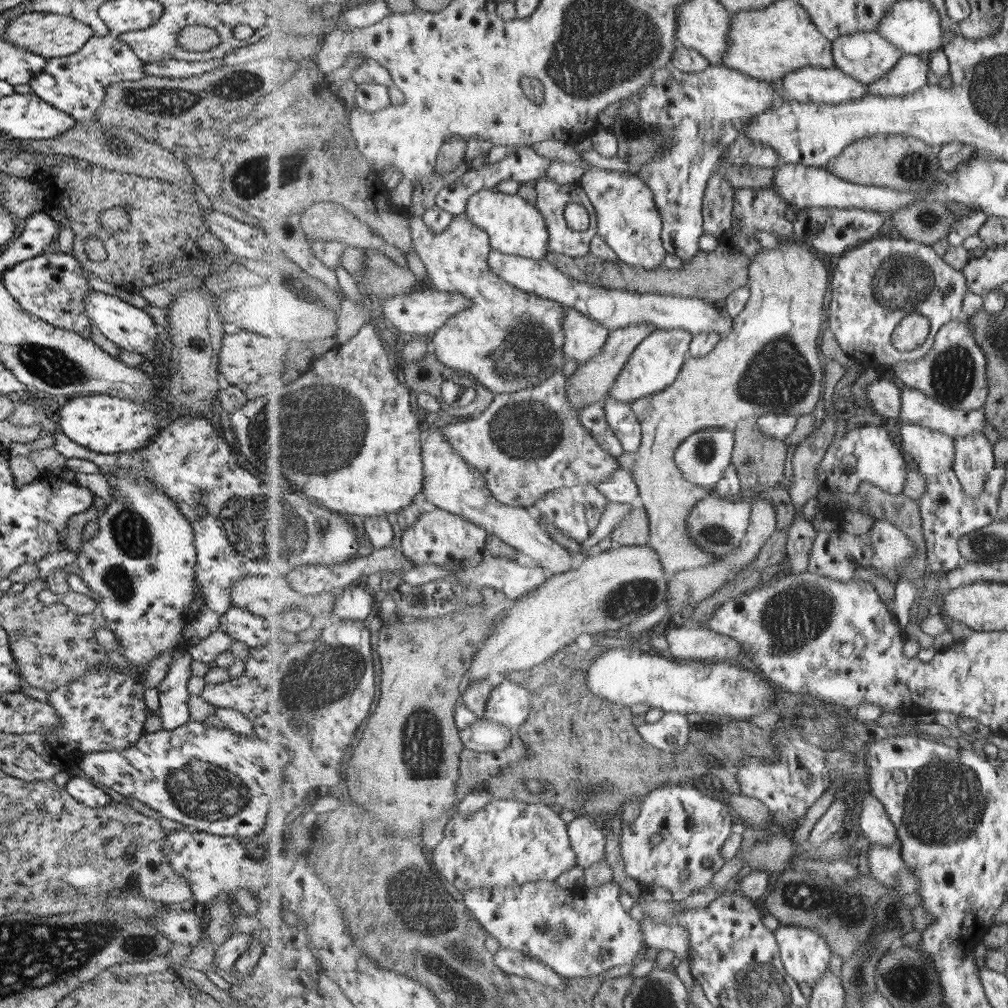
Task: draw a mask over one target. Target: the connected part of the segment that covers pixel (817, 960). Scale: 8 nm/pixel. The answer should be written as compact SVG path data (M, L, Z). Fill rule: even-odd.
M780 925L775 934L776 940L780 944L786 972L798 983L805 982L805 984L814 988L818 980L828 971L827 966L831 962L831 956L834 956L829 942L825 941L825 938L821 937L815 930L801 926Z

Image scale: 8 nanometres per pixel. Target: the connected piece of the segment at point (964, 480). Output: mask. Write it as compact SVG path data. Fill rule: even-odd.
M971 434L965 438L956 435L954 438L957 451L954 472L964 491L976 497L984 489L989 475L995 472L993 444L985 434Z

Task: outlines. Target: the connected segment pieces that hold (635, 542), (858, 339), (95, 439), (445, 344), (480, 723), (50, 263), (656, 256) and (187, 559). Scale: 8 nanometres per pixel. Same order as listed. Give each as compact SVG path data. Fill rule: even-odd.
M633 503L611 534L615 548L619 546L645 546L650 540L650 525L646 508Z
M877 236L874 239L869 239L856 247L849 249L846 253L839 256L840 258L835 261L835 269L833 274L833 300L830 304L830 327L832 328L832 334L836 339L836 342L840 348L853 360L860 363L863 367L869 368L872 367L879 373L892 372L893 367L896 364L902 362L910 362L914 357L921 358L925 356L931 349L934 343L936 342L936 334L940 331L940 328L953 319L962 317L961 310L963 310L963 298L965 294L970 291L968 285L968 278L965 276L965 273L961 269L953 268L953 265L950 265L944 257L939 257L928 245L923 245L918 243L915 240L909 240L905 238L900 239L891 239L889 236ZM910 314L924 314L932 322L932 332L931 336L927 337L927 340L923 345L917 347L914 351L900 351L892 341L893 333L897 328L897 325Z
M78 395L72 396L59 407L57 425L71 442L97 452L111 455L127 453L146 446L147 440L154 439L173 419L169 406L161 399L157 399L152 406L133 403L127 399L109 395Z
M410 213L409 229L413 236L414 252L421 257L427 270L428 278L424 286L441 292L459 292L472 300L470 307L454 314L433 333L434 350L443 364L480 381L494 395L533 389L533 386L552 378L565 366L565 305L549 297L542 299L535 293L521 290L494 273L488 261L493 249L488 232L473 224L466 213L455 215L449 228L439 234L433 234L421 217Z
M479 718L472 726L460 731L460 737L466 748L477 752L500 751L511 744L512 729L497 721Z
M57 250L57 252L41 253L35 257L22 260L13 266L9 266L1 272L1 278L7 292L17 301L17 304L21 305L21 308L24 308L33 316L44 320L50 325L64 328L65 330L77 333L79 336L88 339L88 330L92 332L96 332L97 330L92 328L92 324L90 324L90 320L83 310L84 296L91 288L87 285L87 281L85 281L82 272L83 270L80 267L79 261L74 255L67 255Z
M591 167L581 176L579 183L585 190L586 198L590 199L592 205L596 208L598 234L610 244L610 247L618 254L621 262L625 262L629 266L634 266L638 271L646 272L664 264L668 255L668 249L664 247L662 239L664 220L657 210L653 190L651 190L651 187L637 172L631 173L631 171L625 170L621 170L620 172L609 171L598 167Z
M125 472L121 476L109 476L105 474L104 476L105 480L110 484L110 488L112 488L112 499L106 502L103 514L95 519L98 527L97 532L91 536L89 541L81 544L75 564L79 567L79 578L99 598L98 604L96 604L96 615L101 616L104 622L103 628L113 632L119 639L119 642L121 642L121 647L116 652L123 656L125 660L129 660L133 665L147 667L152 658L155 658L161 651L176 647L182 639L180 632L186 625L186 620L183 621L181 619L181 610L189 608L193 598L195 598L194 566L196 563L196 552L193 545L193 532L189 521L183 516L181 511L178 511L177 505L161 489L158 489L152 480L133 478L129 472Z

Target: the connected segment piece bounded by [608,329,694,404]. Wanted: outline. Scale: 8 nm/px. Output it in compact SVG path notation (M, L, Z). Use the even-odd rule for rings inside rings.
M658 329L653 331L633 351L625 368L614 382L608 396L621 402L633 404L637 400L665 391L676 382L689 357L694 334L685 329Z

